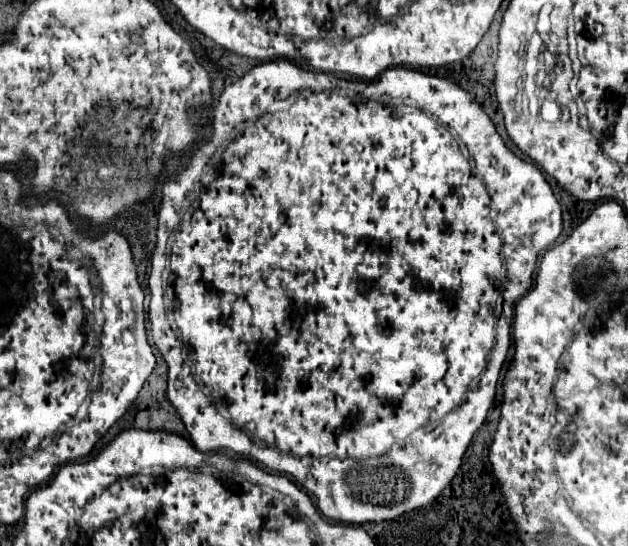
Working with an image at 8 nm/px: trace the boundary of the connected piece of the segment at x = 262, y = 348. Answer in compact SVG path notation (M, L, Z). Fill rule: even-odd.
M270 60L270 62L264 62L256 68L252 68L242 80L228 86L220 94L218 102L212 106L212 118L214 118L212 140L204 142L192 154L188 166L182 172L170 174L162 186L164 200L162 200L162 208L158 214L158 246L154 250L154 258L151 259L151 272L148 280L151 300L147 313L154 342L160 348L160 352L168 364L168 400L176 406L186 430L190 432L190 436L200 452L230 450L240 458L252 458L252 462L264 470L280 472L280 474L294 478L304 490L314 494L318 510L330 521L344 522L344 524L384 522L384 520L398 518L404 512L410 512L410 510L430 504L442 492L442 488L452 480L456 470L460 468L462 456L464 456L474 432L484 424L486 414L494 404L498 376L500 376L500 370L502 370L508 350L510 350L510 324L514 320L514 304L532 286L532 274L534 274L534 264L536 264L538 254L542 250L546 250L562 232L562 208L560 208L558 200L554 198L550 184L546 182L544 174L532 162L518 158L510 148L506 148L506 144L498 136L492 120L488 118L488 114L482 110L482 106L476 102L476 98L472 94L462 90L452 80L446 80L446 78L440 80L436 76L422 74L418 70L408 70L408 68L392 68L392 70L384 72L376 82L348 82L348 80L334 78L332 74L304 70L288 60ZM172 200L182 200L182 206L178 208L180 224L172 234L172 252L170 252L170 230L172 230L170 228L170 218L172 218L170 206L172 206ZM384 458L386 458L386 468L374 468Z

